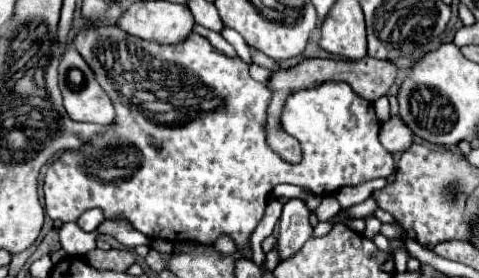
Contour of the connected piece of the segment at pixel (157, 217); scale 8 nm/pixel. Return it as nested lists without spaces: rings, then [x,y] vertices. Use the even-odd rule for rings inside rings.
[[[108,24],[96,26],[96,30],[88,30],[86,26],[74,36],[72,44],[80,56],[84,56],[86,64],[96,74],[96,80],[104,86],[104,92],[112,98],[116,118],[110,130],[92,136],[80,150],[66,150],[46,168],[42,182],[44,210],[52,220],[76,222],[86,210],[100,208],[106,220],[124,218],[134,230],[150,240],[162,238],[174,244],[214,244],[220,234],[228,234],[242,252],[250,254],[246,244],[250,244],[250,236],[262,220],[270,192],[276,184],[294,184],[312,190],[316,196],[332,196],[344,186],[388,178],[396,168],[392,154],[378,140],[380,120],[376,118],[372,104],[360,98],[346,82],[324,82],[316,88],[296,90],[286,98],[280,116],[282,130],[302,144],[302,160],[289,164],[266,142],[266,110],[272,90],[266,84],[252,80],[240,58],[218,54],[206,38],[190,34],[180,44],[162,46],[130,36],[118,26]],[[168,104],[170,110],[184,112],[184,124],[166,124],[152,116],[158,106],[162,108]]]

